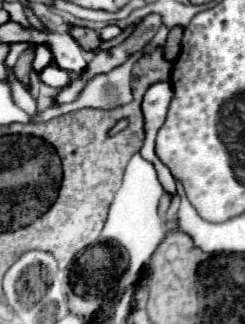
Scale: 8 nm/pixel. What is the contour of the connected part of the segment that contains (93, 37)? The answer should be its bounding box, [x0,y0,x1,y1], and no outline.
[71,27,101,53]

